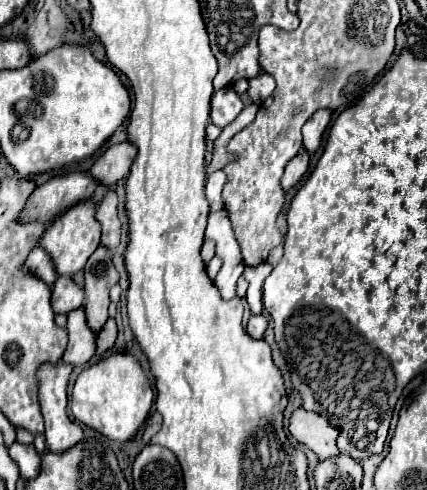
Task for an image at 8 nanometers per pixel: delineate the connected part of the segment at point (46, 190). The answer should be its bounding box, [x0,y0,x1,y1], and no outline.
[18,173,98,227]

